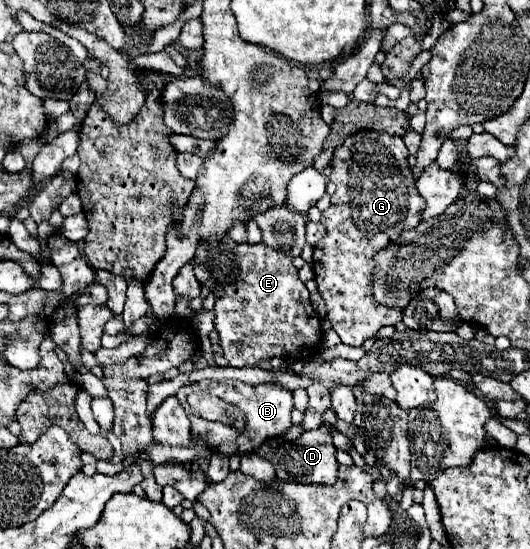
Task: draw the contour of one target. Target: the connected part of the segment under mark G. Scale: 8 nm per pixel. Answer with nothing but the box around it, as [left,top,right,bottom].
[312,132,424,346]

